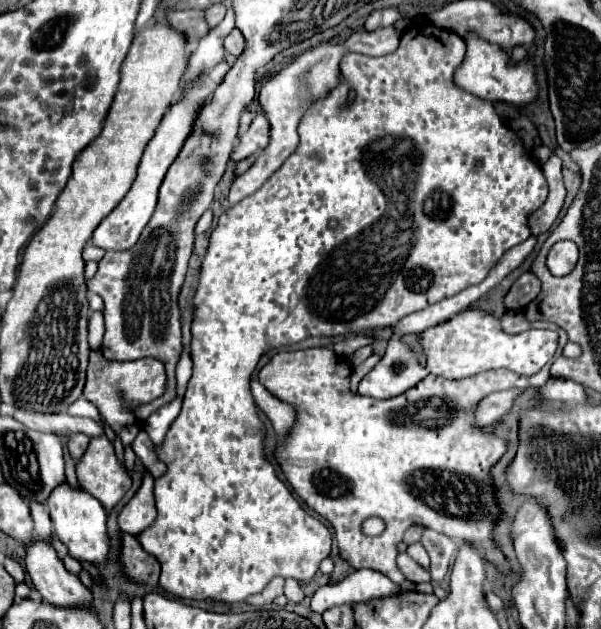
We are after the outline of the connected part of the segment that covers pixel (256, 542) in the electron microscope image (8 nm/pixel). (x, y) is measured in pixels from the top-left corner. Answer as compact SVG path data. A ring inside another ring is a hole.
M415 19L403 31L399 49L385 57L367 57L359 53L347 53L341 61L343 83L333 89L323 101L315 103L299 123L301 141L297 149L285 159L285 163L257 189L253 195L245 197L231 209L227 209L217 227L211 231L209 247L201 263L199 285L193 297L193 325L191 325L191 359L193 371L183 407L179 417L173 421L163 445L157 449L157 457L167 465L167 473L155 481L155 503L157 519L155 523L137 535L139 543L147 553L153 553L161 563L159 583L165 591L175 593L183 599L217 599L227 603L245 601L249 595L259 593L273 577L291 577L297 581L309 581L319 569L319 563L331 553L331 533L325 523L317 517L311 517L283 481L277 479L275 469L269 467L263 459L263 423L257 417L255 403L249 389L243 389L243 383L249 383L253 369L259 363L259 357L271 347L283 347L299 343L309 337L337 337L343 333L365 333L373 329L383 329L413 311L421 311L445 297L457 295L465 287L477 285L498 261L499 257L529 239L529 215L537 211L547 199L547 181L541 171L541 165L529 155L529 149L523 145L519 135L513 135L513 129L505 127L497 117L493 105L471 93L465 93L453 85L453 71L465 57L465 41L447 29L435 27L429 21ZM355 89L355 99L347 103L347 91ZM385 193L387 193L387 227L375 227L385 217ZM405 243L413 243L405 259Z

